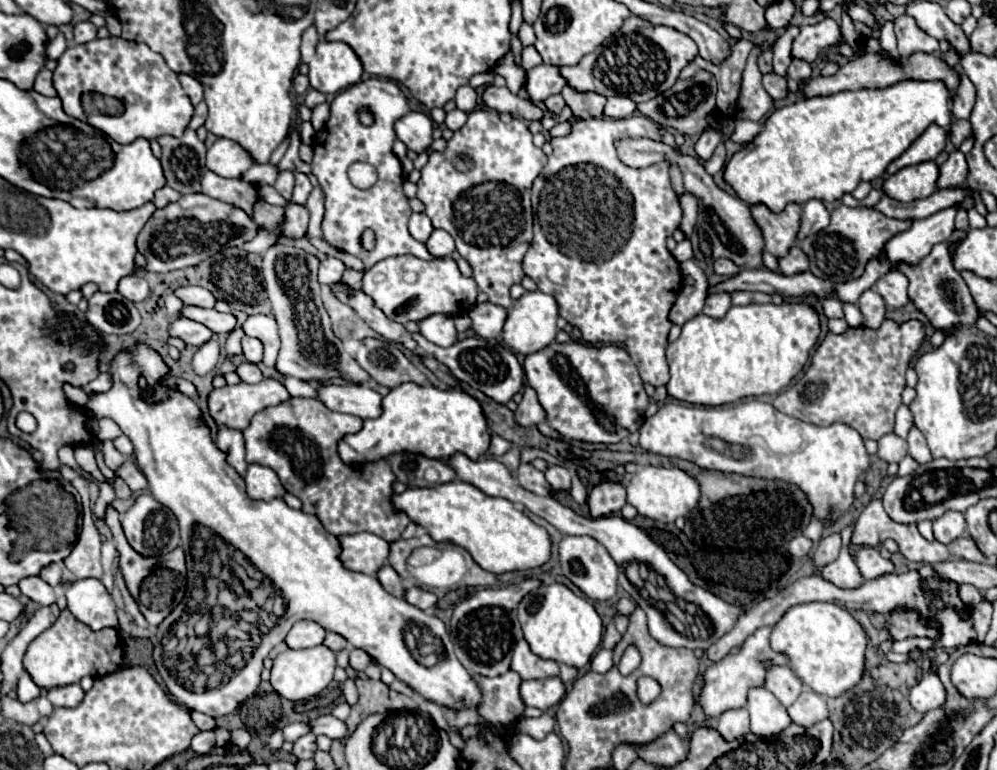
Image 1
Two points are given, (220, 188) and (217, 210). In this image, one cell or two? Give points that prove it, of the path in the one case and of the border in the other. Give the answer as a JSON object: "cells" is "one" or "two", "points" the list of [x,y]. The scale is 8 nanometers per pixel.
{"cells":"two","points":[[202,192],[213,199],[228,203],[228,206],[243,210],[244,214],[253,218]]}

